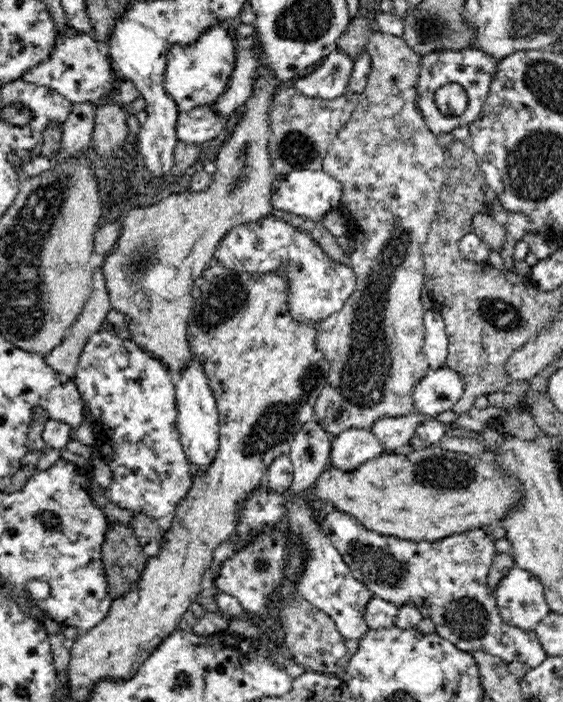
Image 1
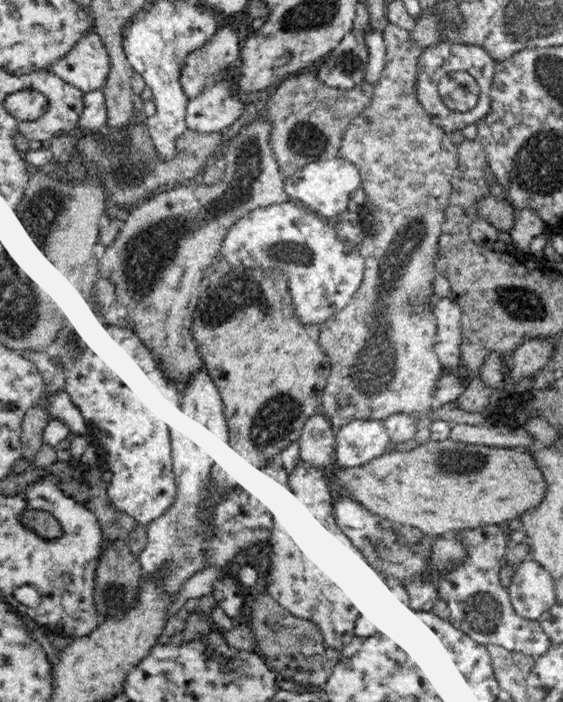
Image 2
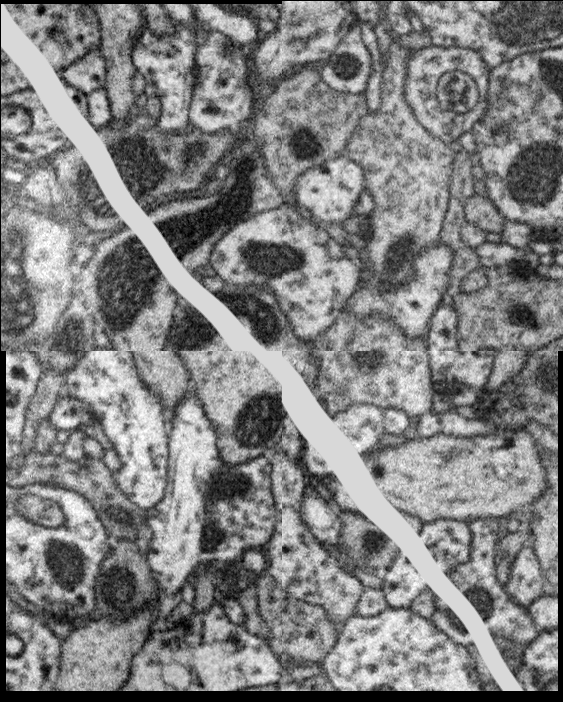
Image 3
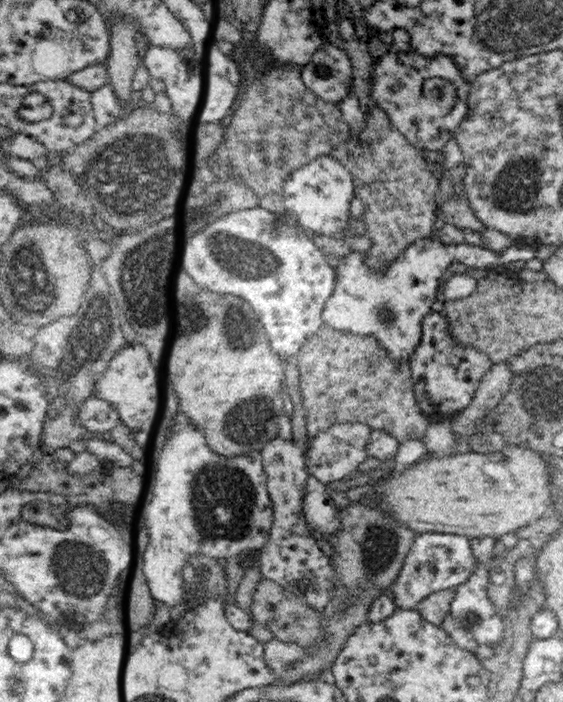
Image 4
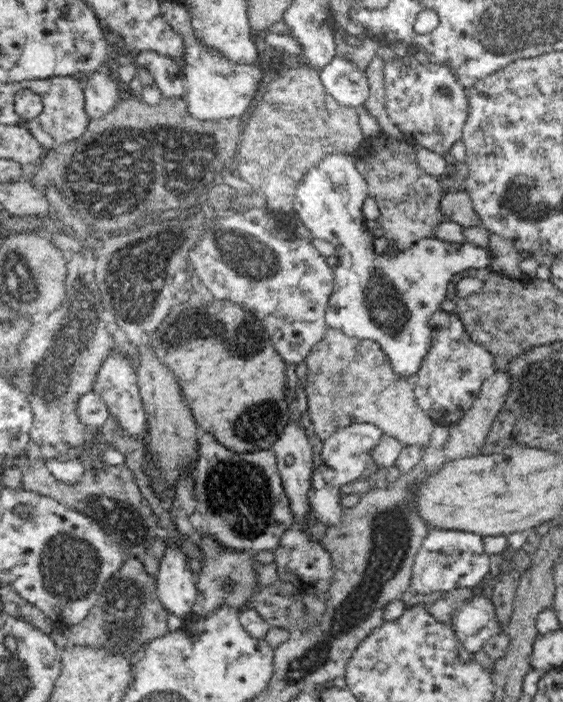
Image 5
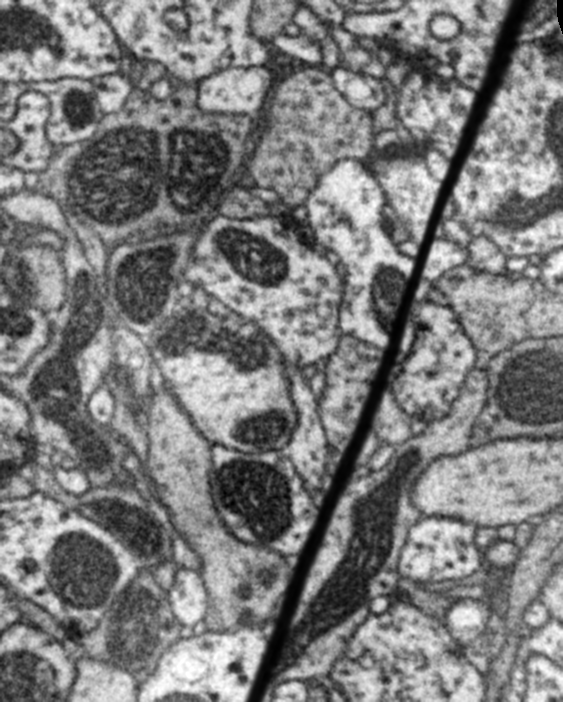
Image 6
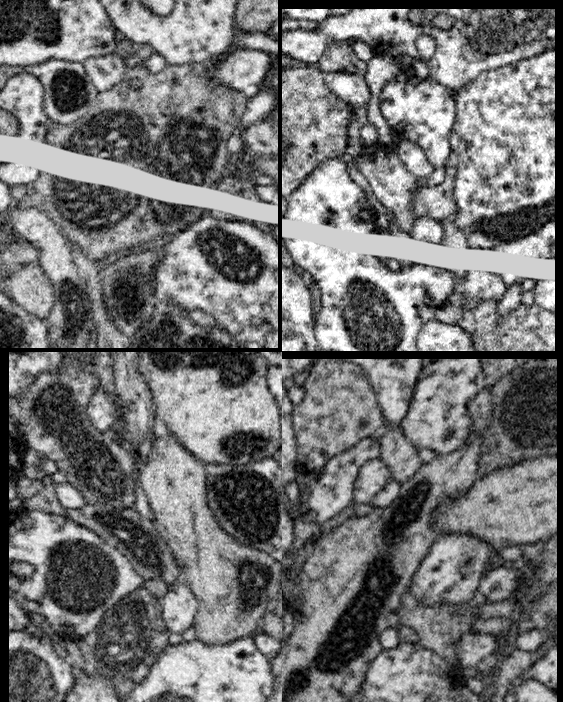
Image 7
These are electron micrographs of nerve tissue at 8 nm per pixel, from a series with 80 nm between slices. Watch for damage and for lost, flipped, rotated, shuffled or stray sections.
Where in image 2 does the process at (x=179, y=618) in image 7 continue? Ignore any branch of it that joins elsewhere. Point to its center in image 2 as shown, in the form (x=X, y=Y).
(x=177, y=546)

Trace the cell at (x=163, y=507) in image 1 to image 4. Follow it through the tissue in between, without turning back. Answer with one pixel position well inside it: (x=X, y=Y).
(x=128, y=385)

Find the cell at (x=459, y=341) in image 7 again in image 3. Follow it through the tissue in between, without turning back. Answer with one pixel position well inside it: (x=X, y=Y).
(x=451, y=370)

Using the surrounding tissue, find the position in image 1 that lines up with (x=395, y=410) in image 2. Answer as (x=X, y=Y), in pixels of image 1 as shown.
(x=385, y=418)

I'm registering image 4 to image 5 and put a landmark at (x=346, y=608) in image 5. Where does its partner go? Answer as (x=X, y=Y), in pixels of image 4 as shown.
(x=337, y=607)

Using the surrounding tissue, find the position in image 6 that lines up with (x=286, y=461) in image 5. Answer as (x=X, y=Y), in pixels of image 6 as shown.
(x=302, y=467)

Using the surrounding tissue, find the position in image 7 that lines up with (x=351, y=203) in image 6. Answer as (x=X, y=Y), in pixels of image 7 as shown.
(x=332, y=198)

